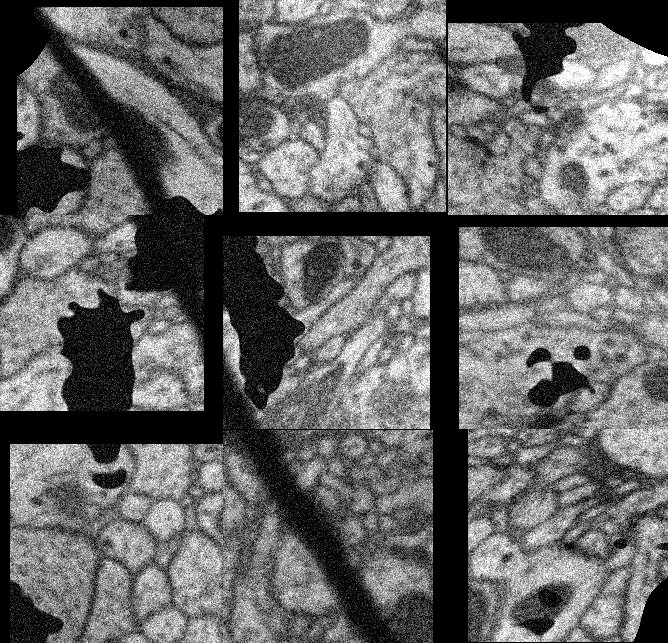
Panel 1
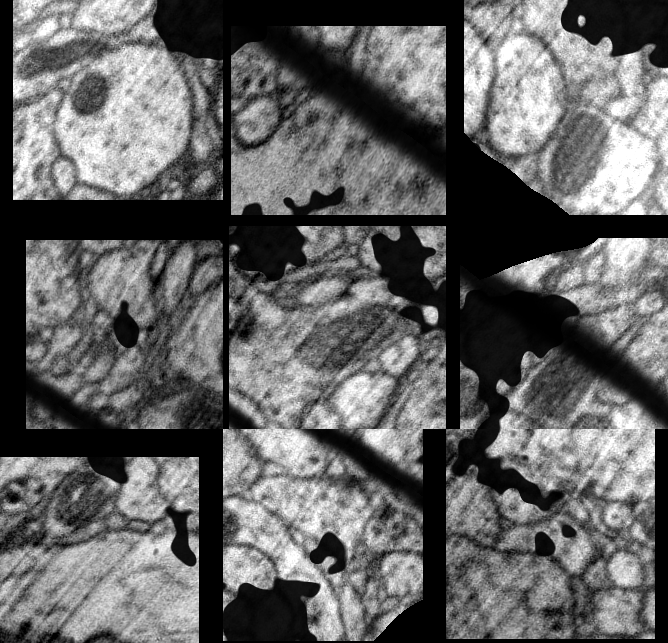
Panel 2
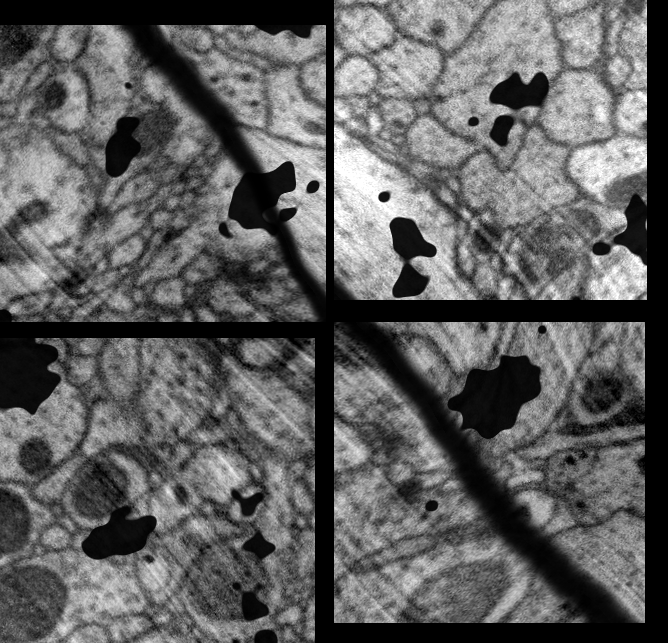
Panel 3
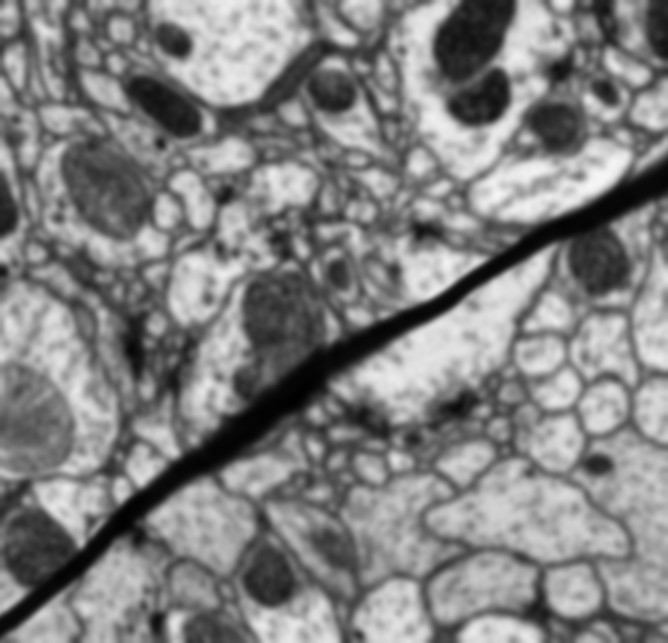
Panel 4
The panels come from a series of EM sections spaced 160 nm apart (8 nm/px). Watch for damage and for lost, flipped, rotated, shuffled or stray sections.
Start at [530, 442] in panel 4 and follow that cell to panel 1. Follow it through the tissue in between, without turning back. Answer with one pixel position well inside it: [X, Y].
[131, 543]

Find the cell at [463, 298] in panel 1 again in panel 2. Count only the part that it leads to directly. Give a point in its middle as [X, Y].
[362, 397]

